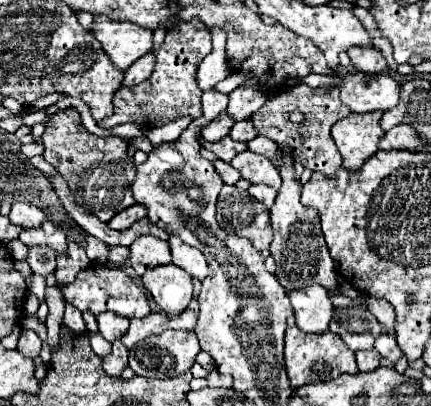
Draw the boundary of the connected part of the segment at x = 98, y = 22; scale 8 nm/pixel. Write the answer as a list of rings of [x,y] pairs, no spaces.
[[[95,17],[91,31],[101,43],[103,51],[109,55],[113,67],[121,71],[145,55],[153,41],[151,29],[133,25],[129,21],[105,21],[105,17]]]

